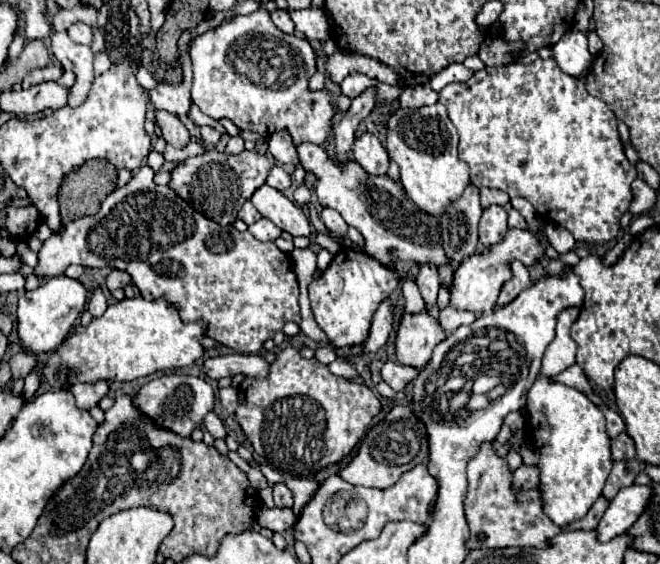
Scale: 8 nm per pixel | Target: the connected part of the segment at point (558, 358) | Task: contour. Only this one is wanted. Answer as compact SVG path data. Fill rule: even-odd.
M565 309L559 319L557 319L557 335L555 339L551 341L551 345L547 347L545 351L545 357L543 357L543 369L541 373L543 375L559 375L561 371L569 369L573 363L575 363L575 341L571 339L569 335L569 329L573 325L573 321L577 319L579 315L579 309Z

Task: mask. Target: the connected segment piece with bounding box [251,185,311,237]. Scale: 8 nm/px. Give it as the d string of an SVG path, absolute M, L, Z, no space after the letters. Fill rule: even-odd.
M261 185L253 193L251 203L265 219L273 221L281 231L287 231L293 237L311 237L309 217L299 207L295 207L281 191L269 185Z

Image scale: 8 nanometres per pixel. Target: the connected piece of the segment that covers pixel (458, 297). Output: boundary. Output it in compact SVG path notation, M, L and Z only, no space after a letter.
M509 229L501 243L489 245L485 251L473 253L471 257L465 259L465 263L461 263L461 267L455 271L453 285L449 289L451 305L457 309L467 309L475 315L491 313L501 293L501 287L513 277L511 263L521 261L525 267L531 267L539 263L543 257L545 257L545 247L537 241L533 233L523 231L523 229Z

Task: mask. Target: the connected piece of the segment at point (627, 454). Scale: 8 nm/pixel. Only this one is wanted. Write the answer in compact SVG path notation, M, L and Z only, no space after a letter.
M627 433L617 435L611 441L611 459L613 461L625 461L625 459L633 459L635 457L635 445L633 439Z

